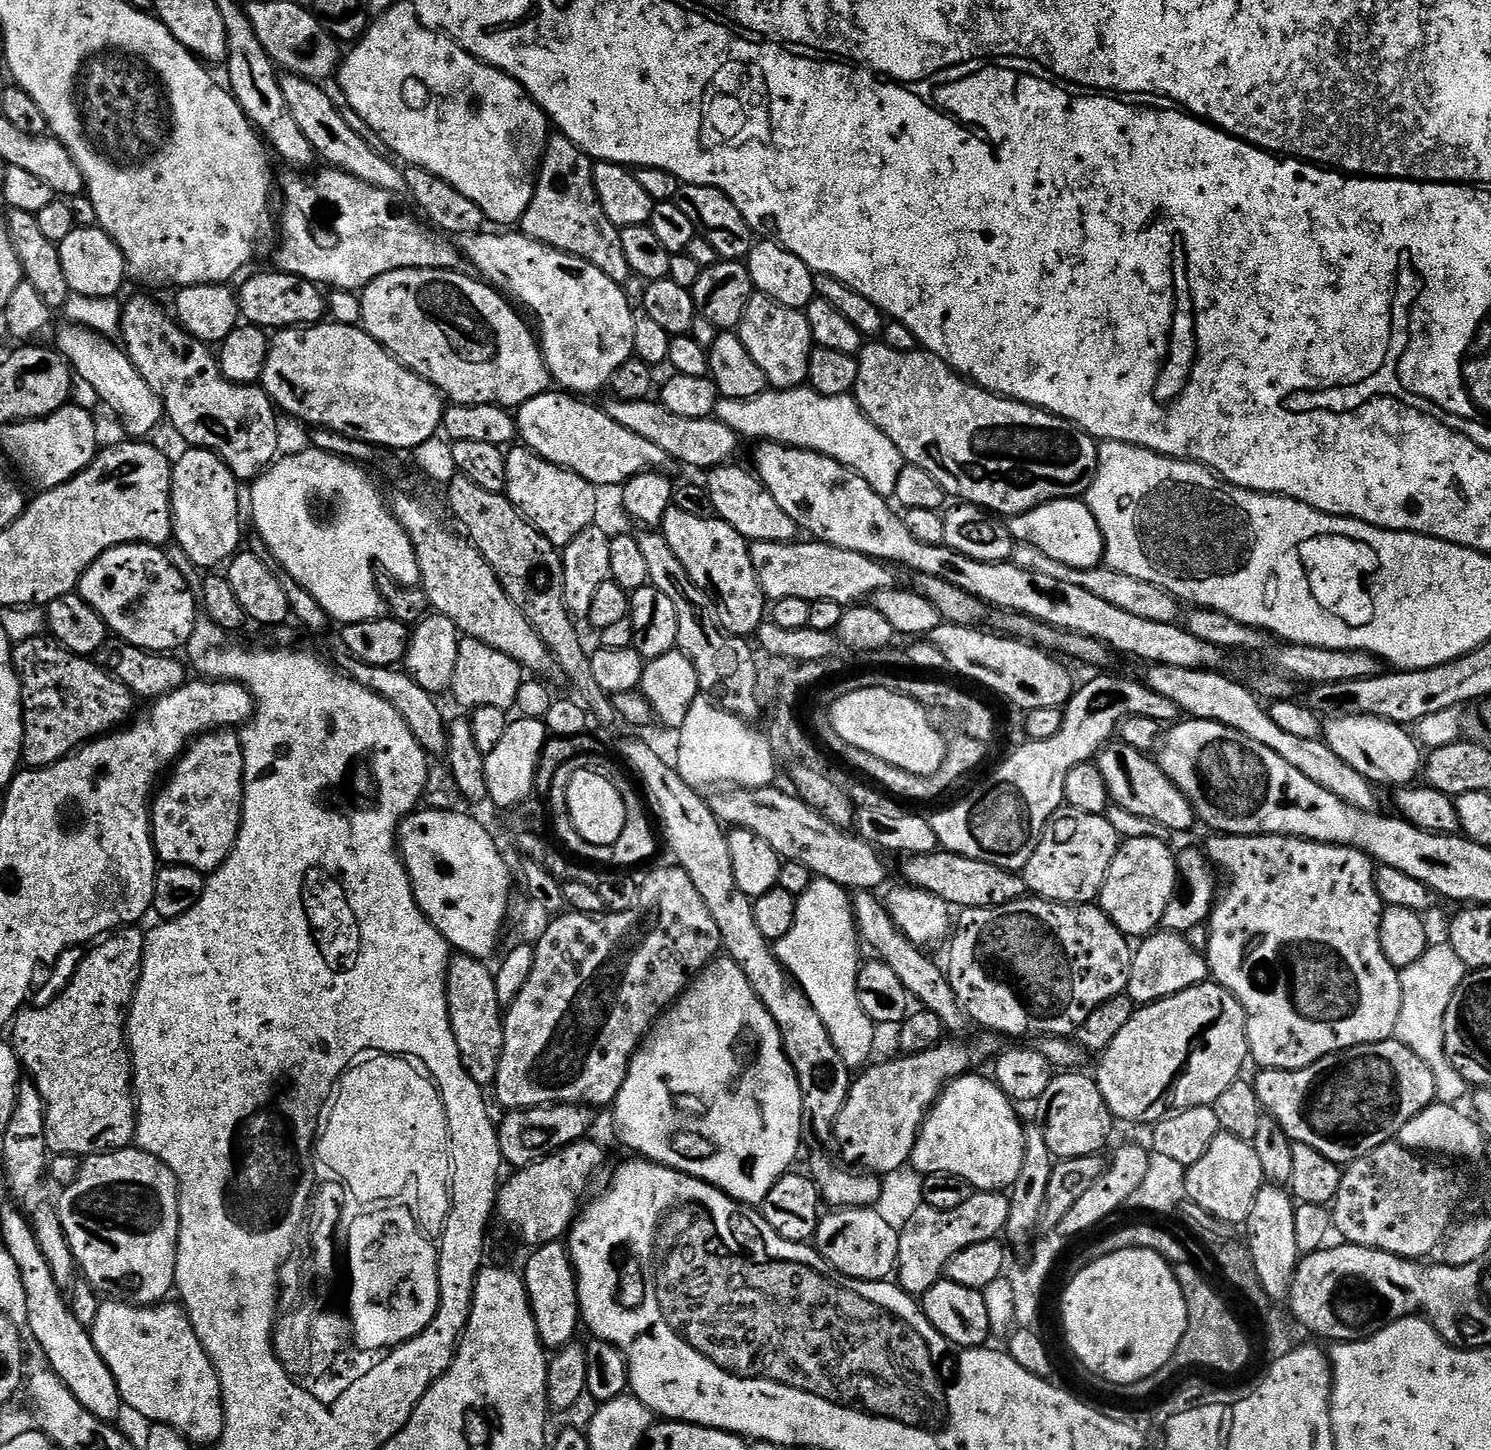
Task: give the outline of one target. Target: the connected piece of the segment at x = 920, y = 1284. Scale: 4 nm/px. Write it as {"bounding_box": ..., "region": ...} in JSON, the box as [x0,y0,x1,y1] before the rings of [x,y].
{"bounding_box":[895,1191,1010,1298],"region":[[[973,1191],[970,1202],[958,1206],[958,1210],[920,1207],[899,1231],[895,1275],[900,1287],[913,1298],[923,1297],[924,1293],[930,1291],[945,1275],[954,1254],[970,1246],[978,1246],[978,1242],[997,1239],[1007,1229],[1009,1218],[1010,1202],[1003,1191]]]}

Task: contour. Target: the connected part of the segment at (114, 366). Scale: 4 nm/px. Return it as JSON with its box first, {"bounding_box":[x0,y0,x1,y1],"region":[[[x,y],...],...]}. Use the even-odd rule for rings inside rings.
{"bounding_box":[55,322,165,437],"region":[[[68,322],[63,326],[65,328],[56,336],[55,347],[68,361],[68,367],[92,387],[93,394],[102,403],[108,404],[109,410],[120,419],[121,426],[132,435],[129,437],[151,437],[148,435],[159,426],[160,420],[162,424],[165,419],[164,404],[158,394],[154,394],[154,390],[146,386],[146,378],[138,374],[134,362],[130,362],[123,347],[115,339],[81,328],[79,324]]]}

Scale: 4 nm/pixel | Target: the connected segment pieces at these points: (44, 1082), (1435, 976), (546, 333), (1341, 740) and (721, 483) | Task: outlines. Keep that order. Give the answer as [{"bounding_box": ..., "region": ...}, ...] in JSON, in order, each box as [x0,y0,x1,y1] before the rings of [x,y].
[{"bounding_box":[10,926,145,1158],"region":[[[125,926],[113,931],[107,938],[101,939],[95,946],[89,947],[84,956],[84,961],[76,968],[72,981],[61,990],[60,996],[56,996],[45,1008],[32,1008],[25,1006],[16,1014],[16,1019],[10,1025],[10,1043],[20,1059],[21,1065],[26,1069],[31,1081],[36,1084],[41,1097],[44,1099],[44,1126],[43,1137],[48,1145],[48,1151],[52,1154],[71,1154],[87,1158],[99,1156],[101,1152],[114,1152],[118,1148],[129,1147],[136,1135],[136,1118],[138,1115],[137,1105],[134,1103],[134,1081],[132,1079],[132,1053],[128,1050],[128,1010],[132,1006],[132,999],[136,993],[136,983],[140,981],[140,971],[144,961],[145,933],[136,926]]]},{"bounding_box":[1395,943,1470,1105],"region":[[[1433,943],[1426,950],[1426,954],[1418,958],[1418,962],[1399,969],[1399,974],[1402,986],[1402,1010],[1398,1014],[1395,1039],[1402,1041],[1410,1050],[1414,1050],[1414,1054],[1418,1054],[1418,1058],[1422,1058],[1426,1066],[1430,1066],[1436,1079],[1439,1103],[1459,1105],[1460,1099],[1464,1095],[1464,1099],[1469,1095],[1470,1086],[1448,1060],[1444,1049],[1444,1023],[1446,1010],[1450,1010],[1450,998],[1454,998],[1458,986],[1462,986],[1466,975],[1462,958],[1454,954],[1451,944]]]},{"bounding_box":[462,230,636,394],"region":[[[516,230],[501,231],[504,232],[501,236],[488,231],[467,237],[462,244],[463,255],[467,263],[469,260],[481,272],[479,275],[497,292],[515,302],[525,313],[532,312],[531,319],[538,333],[540,353],[544,356],[549,377],[555,383],[557,380],[560,383],[557,385],[569,394],[600,392],[603,388],[605,391],[611,385],[614,370],[618,370],[622,362],[633,359],[634,356],[632,347],[636,316],[628,305],[625,289],[615,284],[602,270],[598,270],[598,266],[586,262],[581,256],[571,256],[559,252],[557,248],[547,248],[542,242],[531,240]]]},{"bounding_box":[1322,716,1422,786],"region":[[[1334,716],[1323,725],[1322,739],[1325,744],[1346,762],[1354,766],[1358,774],[1377,786],[1408,786],[1422,772],[1422,748],[1407,727],[1373,716]]]},{"bounding_box":[704,465,798,543],"region":[[[720,465],[707,471],[708,478],[705,478],[704,485],[714,503],[716,516],[734,526],[734,530],[738,530],[738,534],[742,534],[749,542],[793,543],[798,535],[794,518],[782,510],[758,476],[734,465]]]}]

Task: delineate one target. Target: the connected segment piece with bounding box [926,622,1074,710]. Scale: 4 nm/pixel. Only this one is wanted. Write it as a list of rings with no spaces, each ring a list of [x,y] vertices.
[[[942,622],[934,626],[934,630],[930,630],[926,640],[941,652],[942,658],[946,658],[951,671],[954,670],[958,675],[1005,696],[1010,703],[1017,704],[1023,710],[1063,709],[1067,705],[1072,698],[1074,683],[1072,684],[1071,674],[1055,660],[1055,655],[1019,638],[980,631],[984,630]]]

